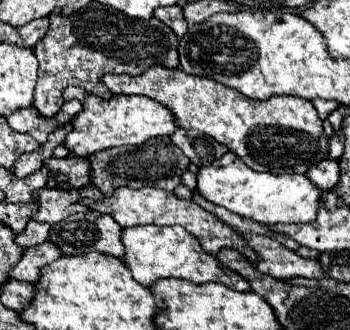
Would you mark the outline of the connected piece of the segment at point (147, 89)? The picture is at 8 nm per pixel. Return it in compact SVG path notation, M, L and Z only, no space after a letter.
M153 65L141 75L103 75L101 83L115 95L145 95L149 99L159 101L165 105L173 117L175 123L183 129L197 129L201 133L207 133L215 137L221 145L227 145L247 167L255 171L269 171L269 173L307 173L307 169L319 161L323 161L327 153L327 135L323 131L323 123L315 111L315 107L309 101L303 101L299 97L287 97L287 95L273 95L265 101L247 99L243 93L225 87L213 79L187 75L183 69L167 69L163 65Z

